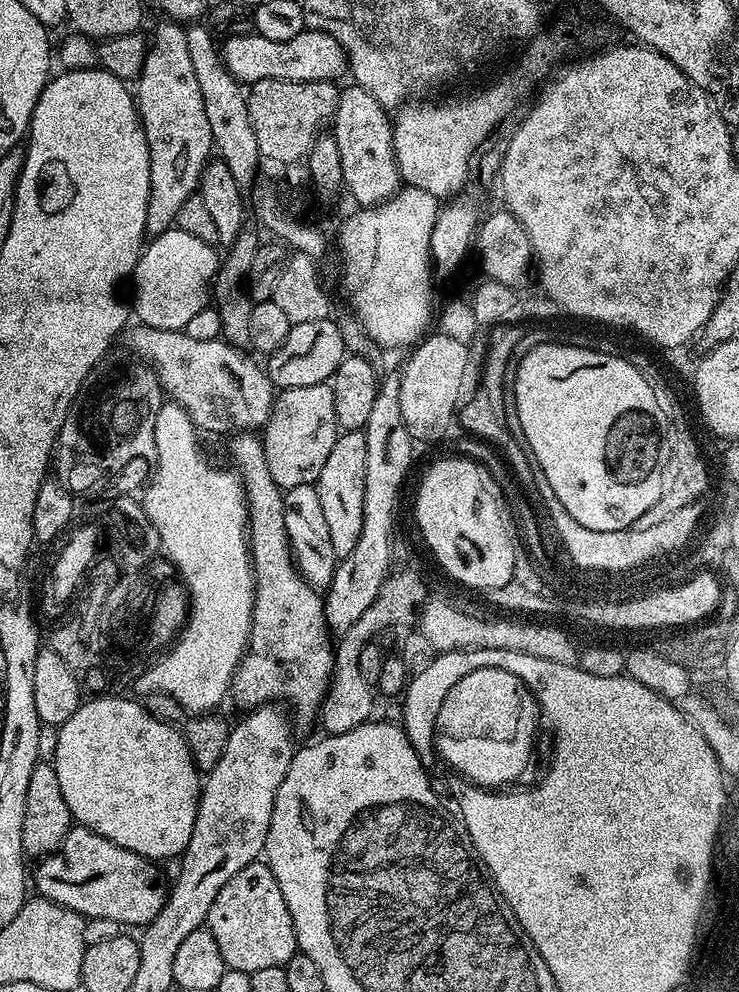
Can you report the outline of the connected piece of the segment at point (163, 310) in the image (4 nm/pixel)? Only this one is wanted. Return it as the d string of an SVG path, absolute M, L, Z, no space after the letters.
M175 226L165 232L157 232L145 243L130 284L136 287L134 316L145 328L157 328L167 332L179 332L198 314L209 307L214 296L214 281L218 267L218 252L213 245L186 234Z

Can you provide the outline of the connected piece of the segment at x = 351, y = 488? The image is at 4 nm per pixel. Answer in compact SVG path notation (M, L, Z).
M341 431L330 455L326 457L322 474L318 474L315 486L330 529L334 554L342 558L350 554L354 546L358 546L358 534L362 534L362 498L366 494L366 438L363 431Z

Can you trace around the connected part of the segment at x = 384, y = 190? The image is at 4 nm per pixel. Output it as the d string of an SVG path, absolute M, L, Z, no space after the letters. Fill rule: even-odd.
M355 86L340 88L336 112L330 121L330 131L338 142L342 158L344 188L360 206L383 204L402 187L400 171L392 153L392 120L389 109L383 108L366 90Z

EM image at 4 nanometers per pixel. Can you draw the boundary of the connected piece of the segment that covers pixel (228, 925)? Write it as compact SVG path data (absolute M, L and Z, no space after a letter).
M264 862L238 870L238 874L218 890L218 898L214 898L214 906L210 906L206 927L214 934L218 950L222 950L225 965L249 974L265 966L284 966L298 951L286 898L282 898L278 878L274 878Z

